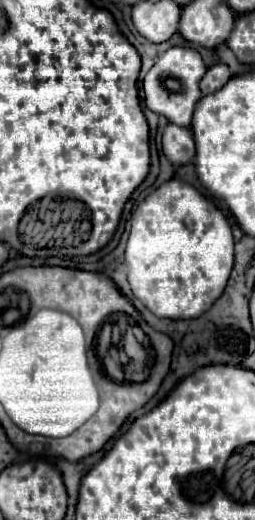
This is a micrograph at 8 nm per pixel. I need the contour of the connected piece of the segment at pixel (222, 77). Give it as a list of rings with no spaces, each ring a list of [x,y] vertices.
[[[215,64],[215,66],[207,68],[207,74],[201,80],[201,92],[211,94],[211,92],[223,88],[229,78],[231,78],[229,66],[227,64]]]

